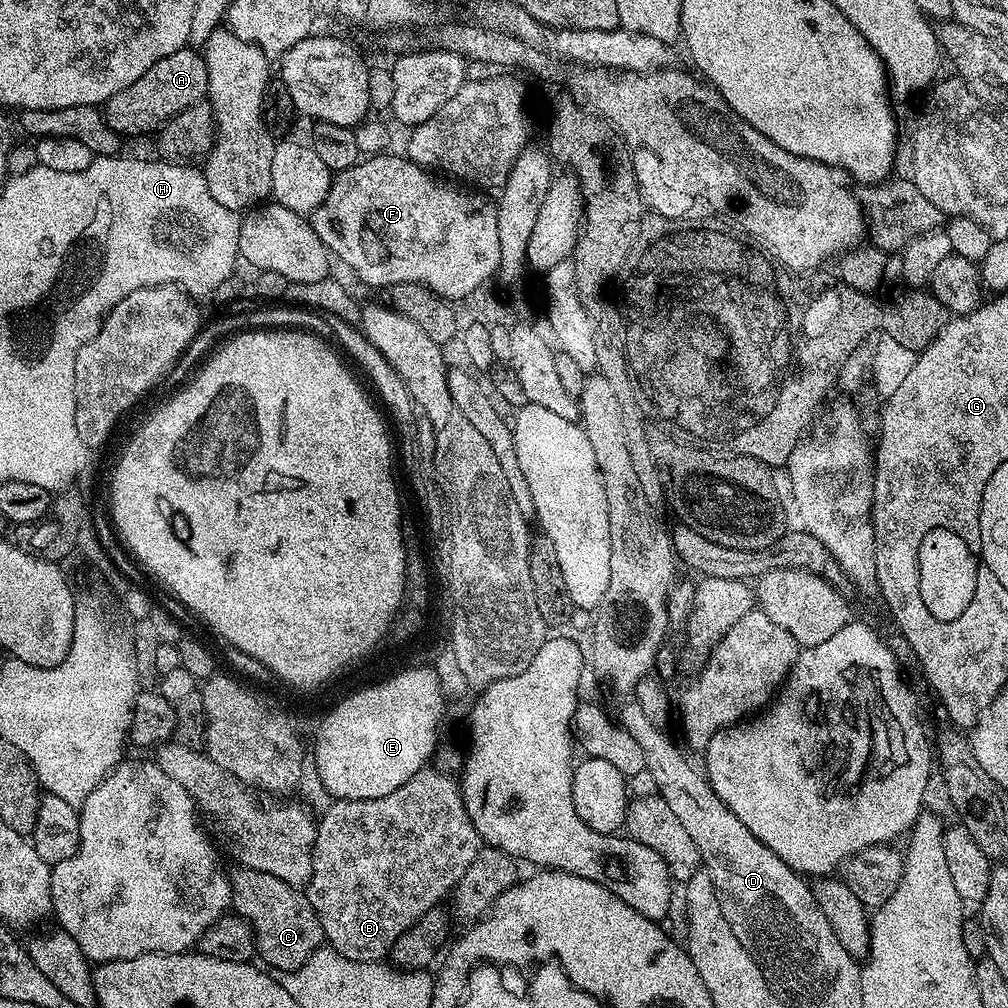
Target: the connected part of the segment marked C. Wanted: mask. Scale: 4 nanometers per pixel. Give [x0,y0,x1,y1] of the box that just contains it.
[230,866,325,973]

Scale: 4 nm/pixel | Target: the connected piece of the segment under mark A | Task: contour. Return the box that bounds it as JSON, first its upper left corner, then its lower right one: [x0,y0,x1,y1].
[102,46,207,137]

